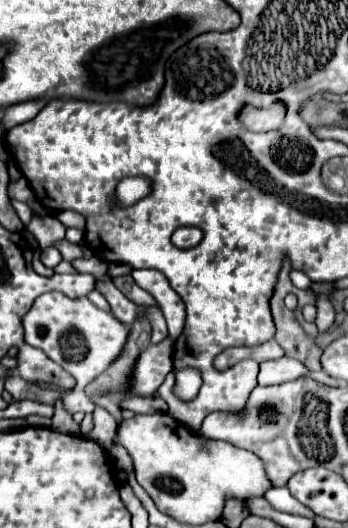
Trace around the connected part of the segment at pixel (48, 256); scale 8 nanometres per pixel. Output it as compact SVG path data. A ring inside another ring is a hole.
M46 247L46 249L42 249L40 259L42 259L42 263L44 263L46 267L54 269L54 267L62 261L62 255L60 255L60 251L58 251L56 247Z

